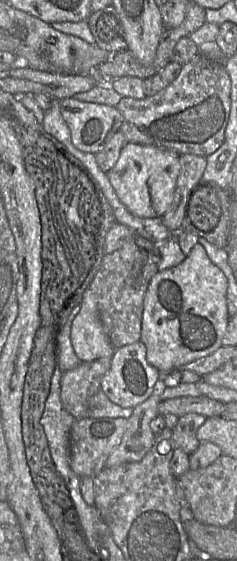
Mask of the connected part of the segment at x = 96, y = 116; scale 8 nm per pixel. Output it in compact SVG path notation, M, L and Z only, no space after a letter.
M73 97L61 100L60 110L70 129L73 145L91 154L102 150L123 122L116 107L85 103Z

